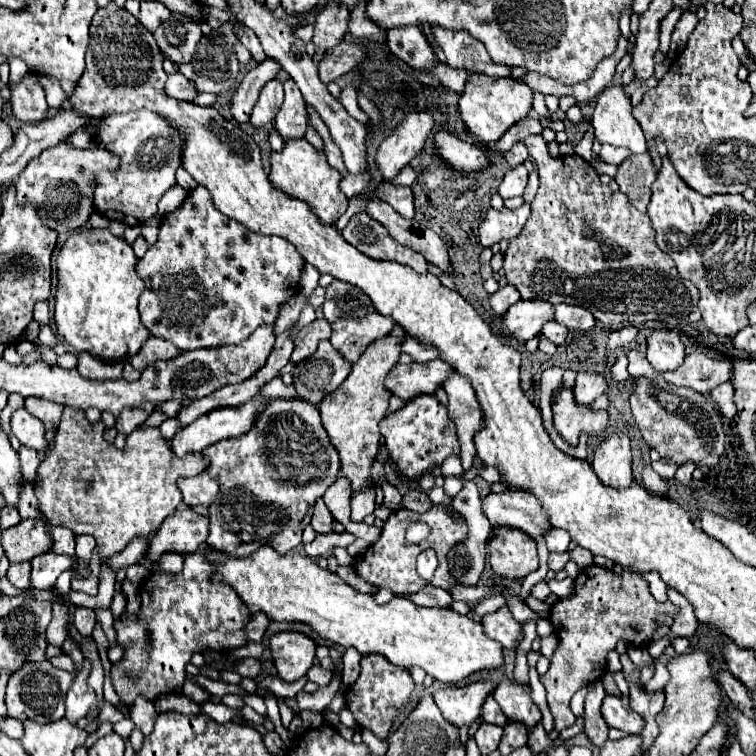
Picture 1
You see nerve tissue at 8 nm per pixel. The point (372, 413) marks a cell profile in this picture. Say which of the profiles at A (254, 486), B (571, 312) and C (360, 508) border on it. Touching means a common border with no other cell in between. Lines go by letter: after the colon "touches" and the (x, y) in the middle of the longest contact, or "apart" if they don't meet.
A: touches (329, 439)
B: apart
C: touches (363, 488)

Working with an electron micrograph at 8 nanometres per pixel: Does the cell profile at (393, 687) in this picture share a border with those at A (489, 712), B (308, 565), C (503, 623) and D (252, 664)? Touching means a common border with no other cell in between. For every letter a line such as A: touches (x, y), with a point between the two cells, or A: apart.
A: apart
B: touches (387, 660)
C: apart
D: apart

